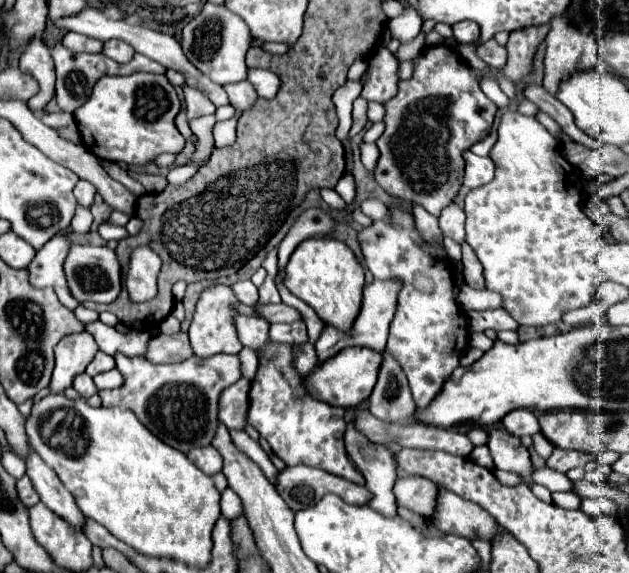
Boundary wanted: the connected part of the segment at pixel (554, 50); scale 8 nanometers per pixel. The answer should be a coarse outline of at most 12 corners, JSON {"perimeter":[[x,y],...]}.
{"perimeter":[[554,18],[544,88],[556,96],[572,74],[596,68],[594,34]]}

